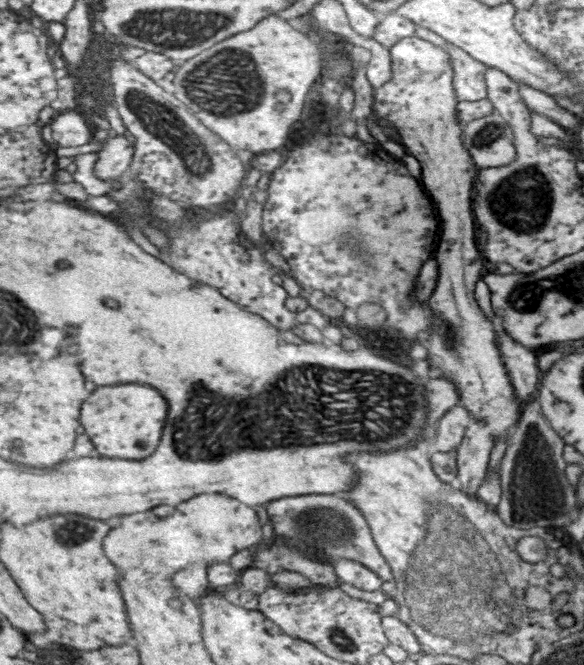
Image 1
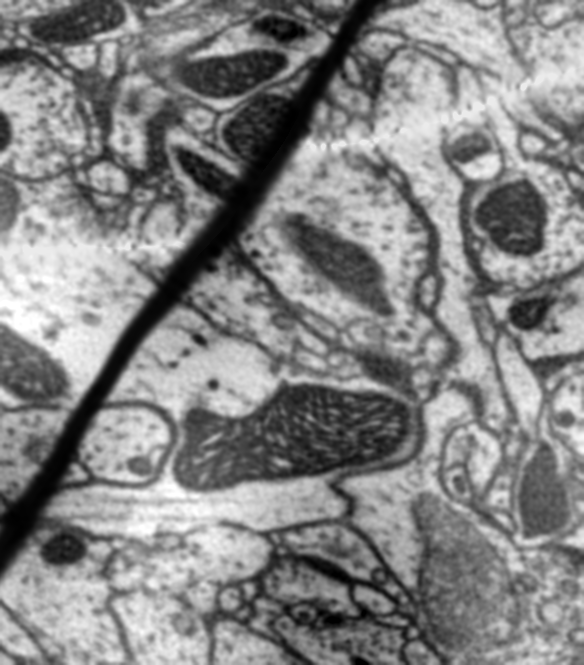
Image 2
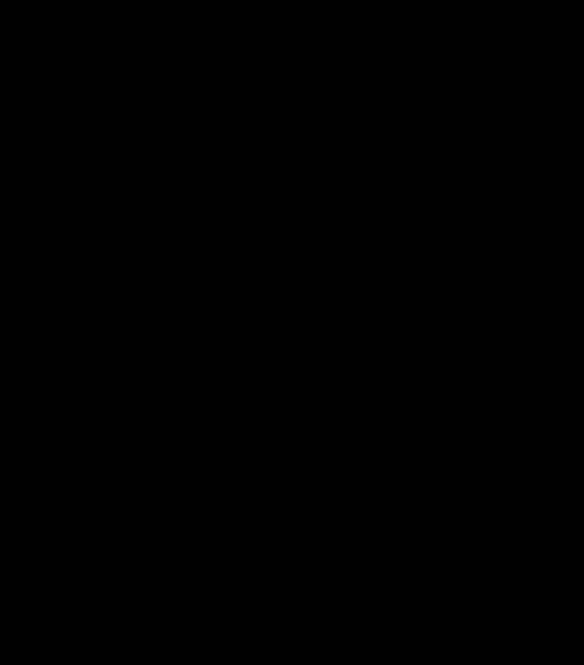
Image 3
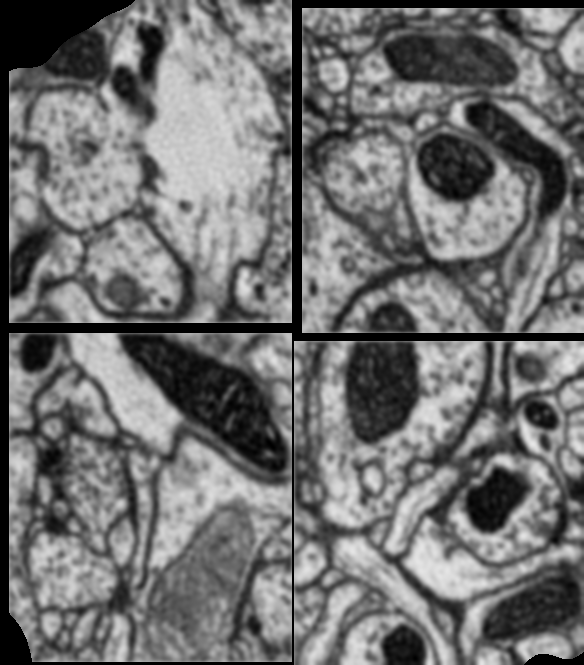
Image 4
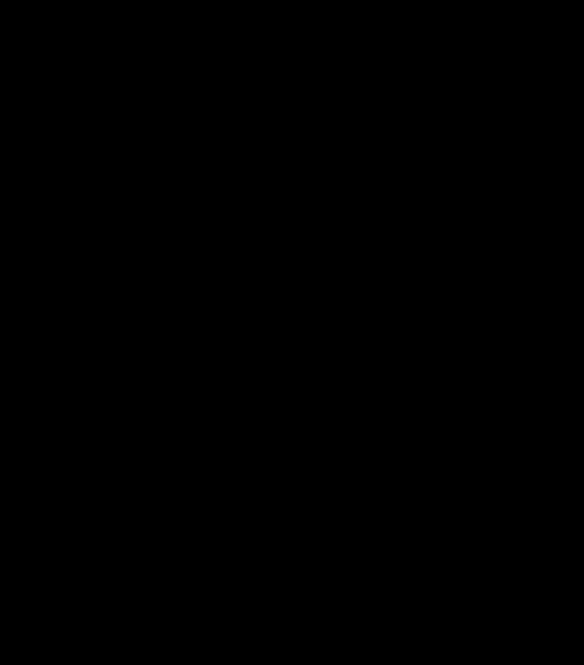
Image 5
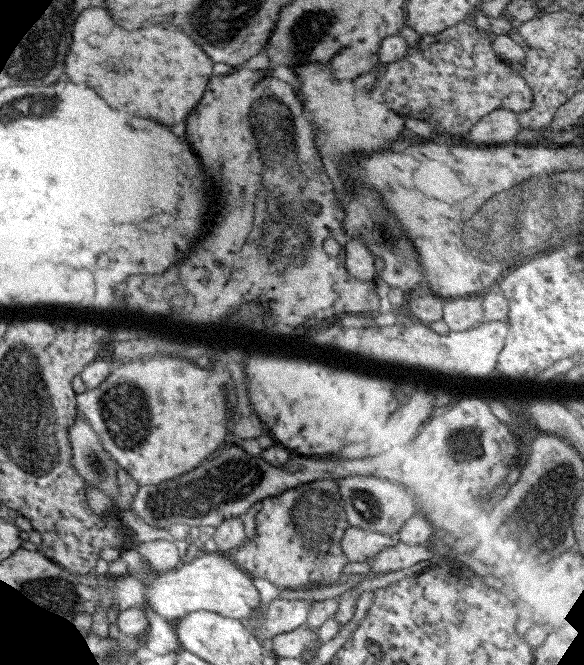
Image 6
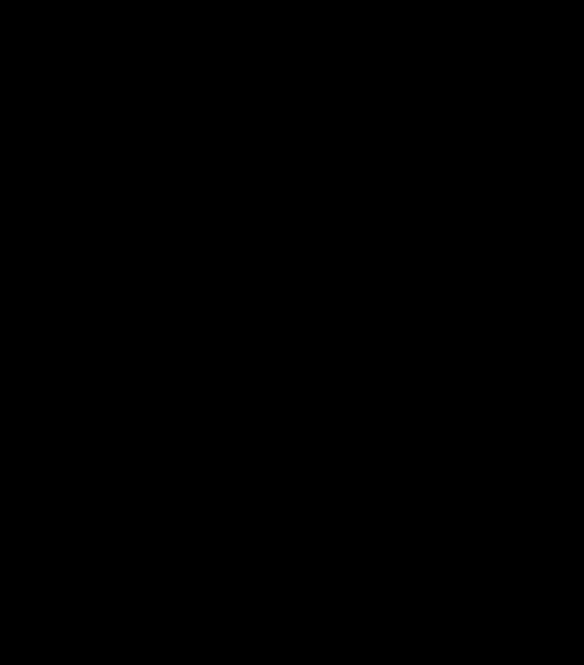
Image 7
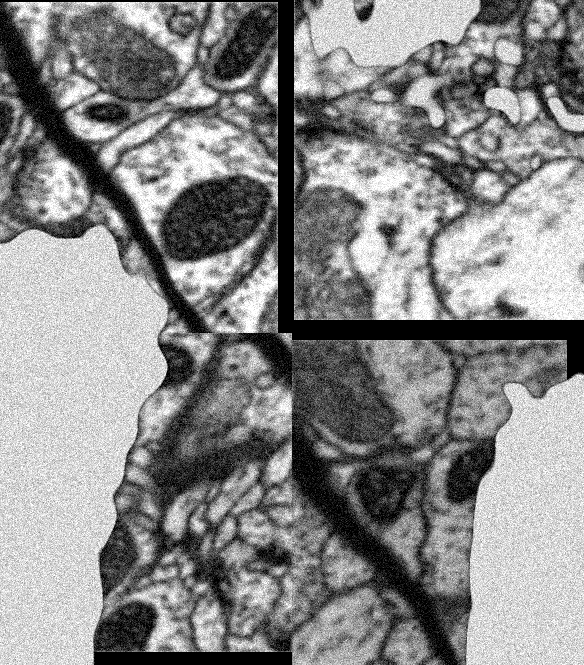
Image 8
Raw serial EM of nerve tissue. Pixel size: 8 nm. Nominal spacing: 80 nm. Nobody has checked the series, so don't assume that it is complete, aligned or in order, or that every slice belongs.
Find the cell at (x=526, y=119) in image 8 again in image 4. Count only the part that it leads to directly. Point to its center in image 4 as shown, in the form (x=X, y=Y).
(x=334, y=76)

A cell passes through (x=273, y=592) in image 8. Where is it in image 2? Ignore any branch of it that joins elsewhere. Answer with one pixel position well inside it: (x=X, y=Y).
(x=367, y=655)

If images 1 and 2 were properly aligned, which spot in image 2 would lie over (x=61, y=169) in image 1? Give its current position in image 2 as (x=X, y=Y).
(x=101, y=222)

